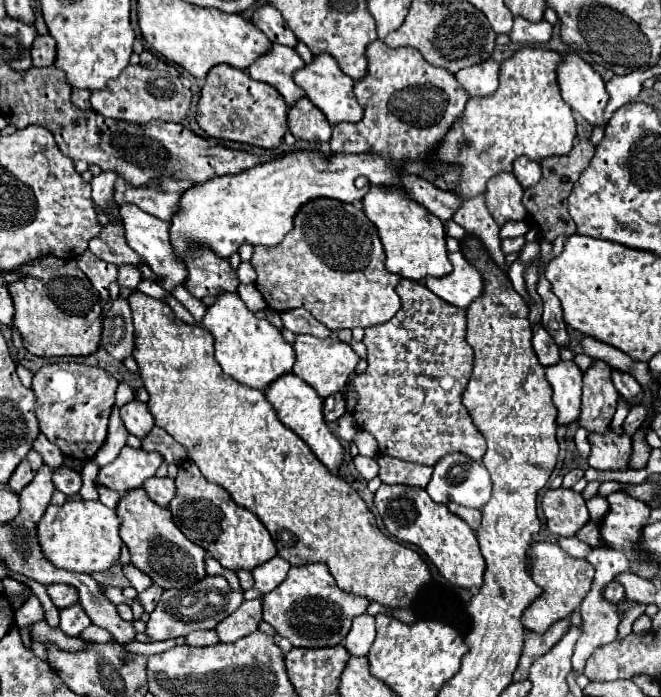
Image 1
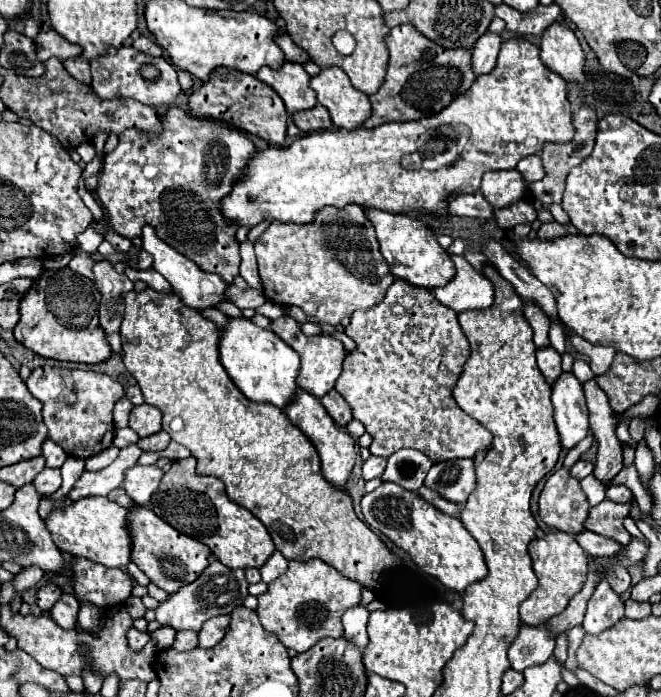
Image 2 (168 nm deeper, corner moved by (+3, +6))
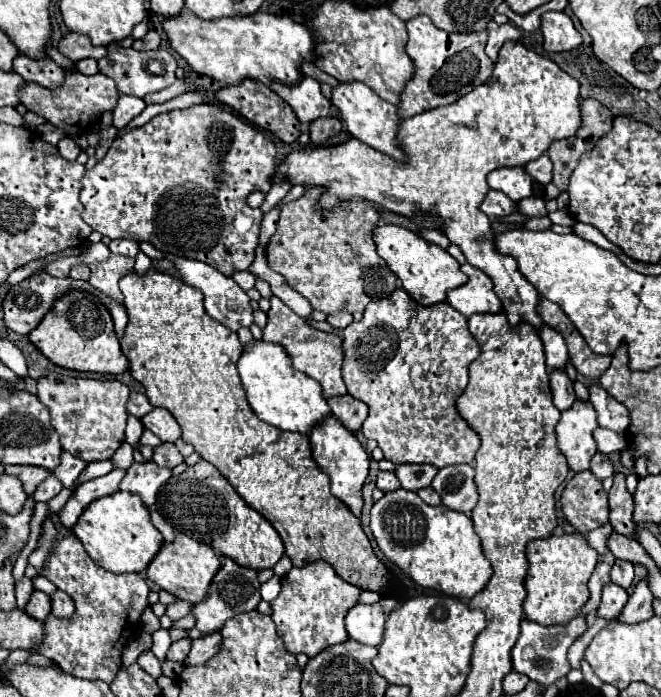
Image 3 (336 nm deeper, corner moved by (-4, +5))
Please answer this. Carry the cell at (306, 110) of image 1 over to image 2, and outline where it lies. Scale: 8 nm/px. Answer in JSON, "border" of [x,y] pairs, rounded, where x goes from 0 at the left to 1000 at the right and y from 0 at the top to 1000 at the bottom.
{"border":[[[486,149],[464,155],[461,161],[449,161],[449,166],[440,166],[446,181],[455,189],[477,189],[477,187],[498,187],[504,181],[495,155],[489,155]]]}

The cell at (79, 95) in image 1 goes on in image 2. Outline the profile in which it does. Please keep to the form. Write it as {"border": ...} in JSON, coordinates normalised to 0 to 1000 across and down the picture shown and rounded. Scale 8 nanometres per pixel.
{"border":[[[98,86],[95,89],[95,95],[98,95],[98,100],[116,115],[116,118],[123,118],[123,121],[129,121],[129,123],[135,123],[138,121],[138,100],[135,100],[135,92],[132,89],[126,89],[126,86]]]}

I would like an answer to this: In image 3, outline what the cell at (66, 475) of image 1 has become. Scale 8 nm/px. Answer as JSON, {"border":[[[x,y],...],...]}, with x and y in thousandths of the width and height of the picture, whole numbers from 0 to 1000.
{"border":[[[73,681],[70,690],[54,702],[54,707],[51,707],[48,713],[51,713],[51,719],[67,719],[67,722],[70,722],[70,719],[76,719],[79,713],[85,713],[91,704],[94,704],[91,690],[85,690],[82,681]]]}

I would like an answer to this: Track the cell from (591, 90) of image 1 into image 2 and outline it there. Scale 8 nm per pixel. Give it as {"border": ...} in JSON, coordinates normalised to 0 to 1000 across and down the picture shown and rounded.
{"border":[[[837,32],[818,60],[818,86],[821,92],[837,100],[840,106],[852,109],[858,121],[879,121],[891,118],[885,106],[885,77],[882,69],[864,40],[855,34]]]}

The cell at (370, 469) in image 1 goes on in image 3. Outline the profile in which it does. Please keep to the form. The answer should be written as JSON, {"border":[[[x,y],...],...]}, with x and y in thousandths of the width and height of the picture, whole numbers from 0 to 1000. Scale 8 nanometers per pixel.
{"border":[[[575,676],[575,679],[572,679],[572,687],[569,687],[569,699],[572,699],[575,704],[581,704],[581,707],[599,704],[599,702],[605,702],[605,690],[602,690],[602,684],[599,684],[596,679]]]}

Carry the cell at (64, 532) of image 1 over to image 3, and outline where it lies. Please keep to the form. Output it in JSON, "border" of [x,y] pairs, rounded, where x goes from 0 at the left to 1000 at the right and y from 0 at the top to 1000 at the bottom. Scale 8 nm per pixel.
{"border":[[[175,704],[172,710],[136,722],[109,762],[127,779],[127,788],[133,791],[139,805],[169,822],[218,819],[242,791],[242,782],[248,782],[248,770],[230,753],[227,733],[215,722],[212,710],[191,704]]]}

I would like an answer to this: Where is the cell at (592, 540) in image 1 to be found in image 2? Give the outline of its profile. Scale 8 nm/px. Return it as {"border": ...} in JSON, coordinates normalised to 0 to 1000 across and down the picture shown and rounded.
{"border":[[[909,720],[906,726],[891,732],[891,740],[885,746],[885,760],[903,763],[915,772],[933,775],[936,780],[949,780],[952,763],[943,755],[943,746],[952,740],[955,723],[930,723],[930,720]]]}

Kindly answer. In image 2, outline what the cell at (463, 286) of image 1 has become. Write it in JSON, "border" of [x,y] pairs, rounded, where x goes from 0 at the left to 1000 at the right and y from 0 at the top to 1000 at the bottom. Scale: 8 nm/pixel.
{"border":[[[685,364],[682,373],[688,376],[691,393],[676,410],[655,416],[658,428],[688,448],[740,442],[746,436],[743,405],[731,393],[725,393],[719,385],[713,385],[703,367]]]}

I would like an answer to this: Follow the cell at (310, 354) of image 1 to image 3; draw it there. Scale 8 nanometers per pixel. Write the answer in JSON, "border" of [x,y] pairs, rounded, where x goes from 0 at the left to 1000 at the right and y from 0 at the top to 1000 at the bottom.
{"border":[[[421,426],[408,429],[411,440],[405,446],[405,466],[396,472],[396,486],[408,489],[408,492],[421,492],[433,501],[433,506],[442,512],[442,524],[448,532],[457,532],[463,538],[469,538],[472,544],[478,544],[487,558],[490,558],[490,570],[505,570],[505,567],[520,567],[523,552],[517,544],[517,486],[508,478],[490,478],[481,475],[475,469],[466,466],[466,461],[454,452],[448,452],[439,440],[433,440]]]}

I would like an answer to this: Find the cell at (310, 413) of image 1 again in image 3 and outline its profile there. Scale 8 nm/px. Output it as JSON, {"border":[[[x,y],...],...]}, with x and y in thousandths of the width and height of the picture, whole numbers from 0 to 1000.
{"border":[[[496,598],[487,610],[481,610],[472,624],[469,624],[469,638],[472,638],[472,653],[481,670],[499,684],[502,693],[502,707],[526,725],[526,730],[545,742],[548,733],[548,696],[557,681],[557,667],[560,656],[554,644],[545,638],[539,624],[526,618],[508,598]]]}

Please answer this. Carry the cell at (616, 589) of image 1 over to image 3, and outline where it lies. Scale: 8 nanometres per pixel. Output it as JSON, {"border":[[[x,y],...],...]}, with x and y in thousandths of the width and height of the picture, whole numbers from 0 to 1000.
{"border":[[[932,802],[929,813],[923,819],[923,828],[926,828],[926,836],[950,845],[956,839],[956,831],[959,831],[959,813],[956,813],[956,808]]]}

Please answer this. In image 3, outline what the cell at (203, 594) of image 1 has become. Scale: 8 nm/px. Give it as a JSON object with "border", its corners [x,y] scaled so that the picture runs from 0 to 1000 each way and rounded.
{"border":[[[348,802],[339,805],[339,811],[333,813],[333,819],[327,822],[324,834],[321,834],[321,842],[318,842],[318,854],[315,859],[309,859],[306,865],[293,868],[290,871],[290,879],[297,882],[297,900],[306,905],[306,908],[321,908],[321,905],[333,905],[336,897],[363,882],[363,879],[375,879],[375,877],[384,877],[393,865],[393,834],[390,834],[390,822],[384,816],[375,816],[375,813],[366,813]]]}

